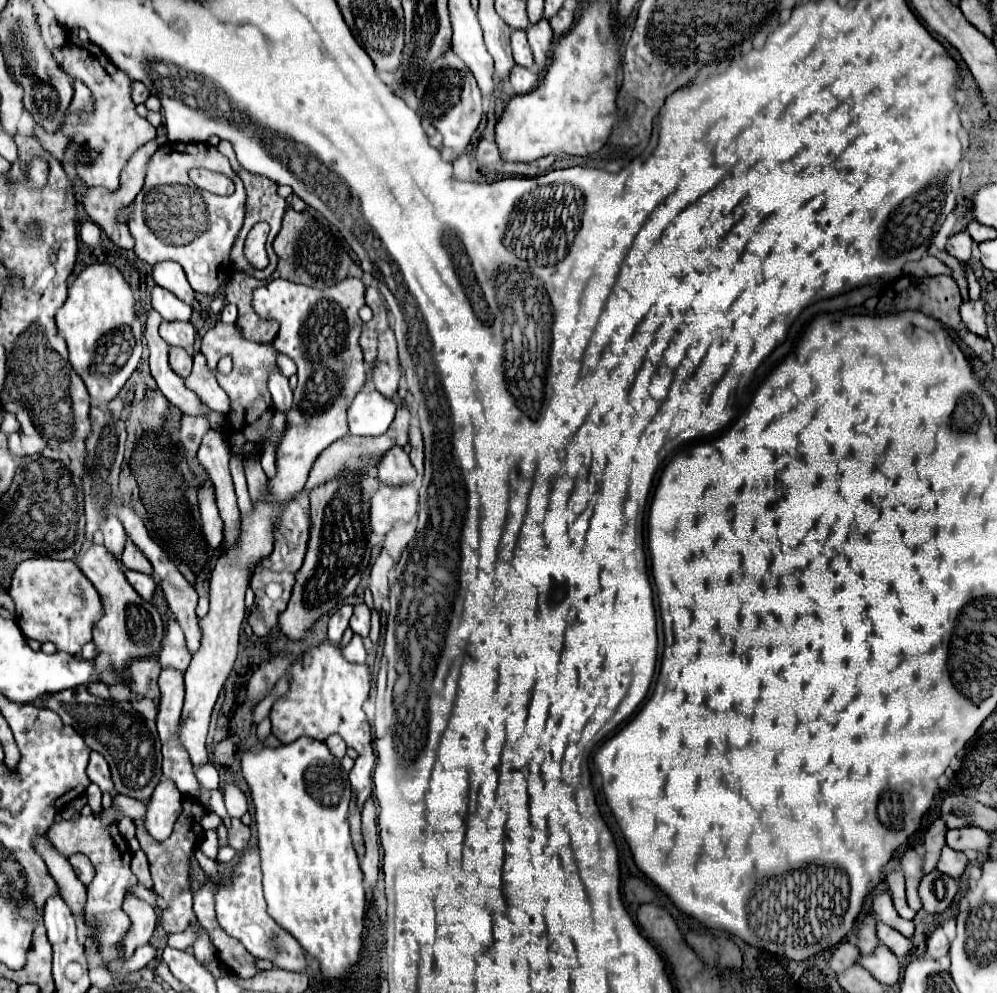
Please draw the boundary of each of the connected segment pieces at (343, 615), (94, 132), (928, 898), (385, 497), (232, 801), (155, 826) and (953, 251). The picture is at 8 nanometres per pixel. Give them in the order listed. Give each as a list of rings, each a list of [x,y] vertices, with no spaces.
[[[351,604],[341,606],[341,608],[331,616],[331,620],[329,620],[329,640],[331,640],[331,644],[335,644],[335,646],[339,644],[343,632],[349,628],[351,616],[353,616],[353,606],[351,606]]]
[[[67,38],[53,54],[67,74],[83,80],[93,94],[93,108],[65,116],[63,134],[71,138],[65,160],[73,164],[77,178],[87,186],[103,186],[111,192],[119,188],[119,172],[131,154],[145,142],[155,138],[155,128],[135,112],[131,100],[131,80],[95,44],[81,44],[75,38]]]
[[[933,870],[921,878],[919,884],[919,898],[927,912],[941,914],[949,908],[957,892],[957,884],[953,878],[945,876],[939,870]]]
[[[383,484],[371,500],[371,526],[377,534],[387,534],[395,522],[409,522],[419,508],[419,492],[413,484]]]
[[[225,784],[225,788],[221,792],[223,792],[223,800],[225,800],[229,816],[241,818],[247,812],[247,798],[245,798],[245,794],[235,784]]]
[[[161,778],[161,782],[153,790],[153,796],[147,804],[147,818],[145,818],[147,832],[155,840],[161,842],[171,836],[173,824],[181,814],[181,802],[183,802],[183,796],[177,790],[175,782],[169,778]]]
[[[963,230],[963,232],[957,232],[957,234],[953,234],[949,240],[947,240],[947,244],[945,244],[945,250],[951,254],[951,256],[955,256],[959,262],[967,262],[969,258],[971,258],[971,254],[973,254],[973,240],[971,240],[971,236]]]

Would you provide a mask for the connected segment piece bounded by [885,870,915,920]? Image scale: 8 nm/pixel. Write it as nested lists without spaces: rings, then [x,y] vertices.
[[[899,870],[889,872],[889,874],[885,876],[885,882],[887,882],[887,886],[889,886],[889,894],[891,894],[891,900],[893,900],[893,906],[895,906],[897,914],[899,914],[901,918],[905,918],[905,920],[913,920],[915,912],[913,912],[913,910],[907,906],[907,902],[905,902],[905,880],[903,880],[901,872],[899,872]]]

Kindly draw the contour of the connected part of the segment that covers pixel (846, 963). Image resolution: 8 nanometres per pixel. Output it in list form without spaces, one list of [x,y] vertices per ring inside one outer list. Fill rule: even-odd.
[[[839,942],[837,948],[835,948],[835,952],[829,958],[829,966],[835,972],[841,972],[841,970],[849,968],[851,964],[855,964],[857,956],[859,956],[859,950],[851,942]]]

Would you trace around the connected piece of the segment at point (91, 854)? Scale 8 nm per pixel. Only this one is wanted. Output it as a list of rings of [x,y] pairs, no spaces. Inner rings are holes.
[[[119,794],[119,796],[113,798],[113,804],[109,808],[103,808],[101,812],[91,812],[89,816],[79,816],[75,820],[55,822],[45,834],[49,842],[53,844],[53,848],[57,848],[63,856],[69,857],[75,852],[81,852],[95,866],[95,878],[87,886],[85,922],[89,924],[93,934],[97,934],[97,932],[101,934],[101,928],[103,928],[103,922],[105,922],[107,936],[111,936],[109,968],[113,966],[113,962],[123,960],[123,938],[131,928],[131,920],[123,912],[121,904],[123,904],[123,898],[125,898],[127,890],[137,884],[137,878],[129,868],[131,850],[129,850],[126,840],[119,833],[117,820],[119,820],[119,816],[129,816],[131,820],[135,820],[137,816],[143,816],[143,814],[145,814],[145,802],[139,802],[139,800],[133,800],[133,798],[127,798],[127,796]]]

